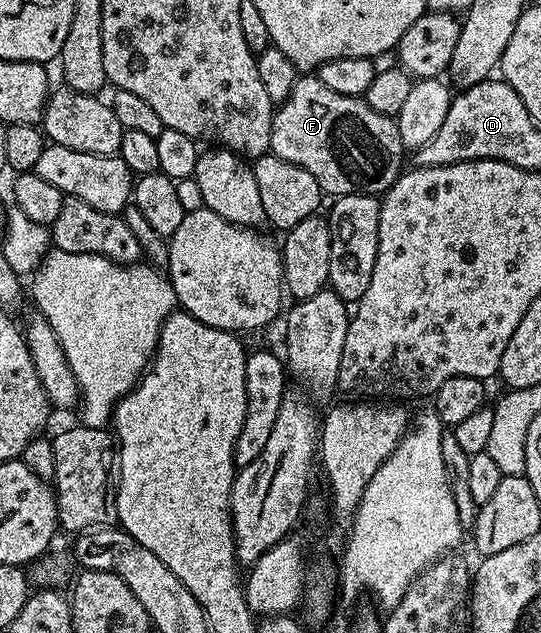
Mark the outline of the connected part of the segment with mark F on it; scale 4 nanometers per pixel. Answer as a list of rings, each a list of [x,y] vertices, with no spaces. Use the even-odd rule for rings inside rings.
[[[314,74],[299,75],[296,86],[292,86],[292,94],[288,94],[285,102],[275,107],[270,152],[284,158],[284,162],[292,162],[308,170],[308,174],[316,178],[323,193],[330,198],[348,194],[384,194],[398,180],[404,168],[404,149],[395,117],[372,110],[372,106],[368,106],[361,96],[336,94],[336,90],[328,90],[328,86],[324,86],[324,82],[320,82]]]

